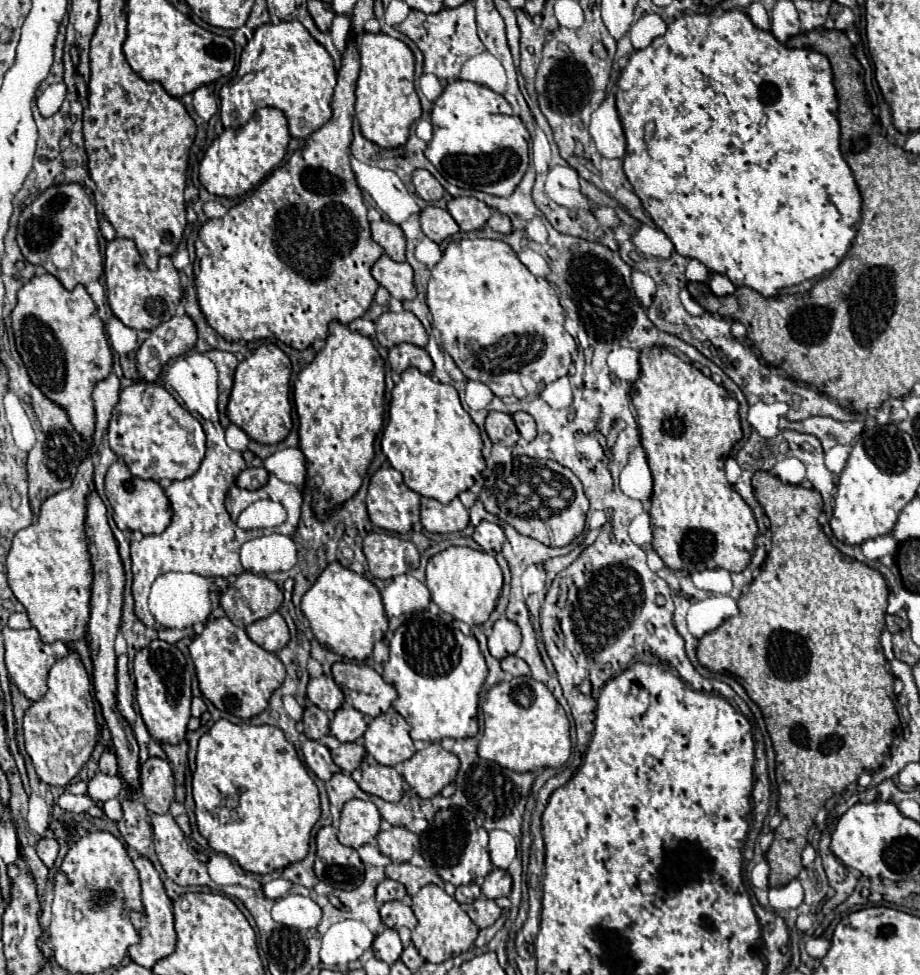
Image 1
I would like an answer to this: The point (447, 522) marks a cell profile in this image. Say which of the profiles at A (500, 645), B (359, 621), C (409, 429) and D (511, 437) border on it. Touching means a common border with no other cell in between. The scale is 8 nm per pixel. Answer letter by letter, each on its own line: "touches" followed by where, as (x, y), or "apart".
A: apart
B: apart
C: touches (438, 500)
D: apart

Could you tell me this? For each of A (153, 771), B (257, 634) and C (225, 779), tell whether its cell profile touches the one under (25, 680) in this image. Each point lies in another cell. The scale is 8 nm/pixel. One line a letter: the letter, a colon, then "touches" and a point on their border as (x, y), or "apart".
A: apart
B: apart
C: apart

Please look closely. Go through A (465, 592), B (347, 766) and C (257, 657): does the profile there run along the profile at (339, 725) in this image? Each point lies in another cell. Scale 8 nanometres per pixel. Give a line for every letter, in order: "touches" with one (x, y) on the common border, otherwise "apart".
A: apart
B: touches (351, 741)
C: apart

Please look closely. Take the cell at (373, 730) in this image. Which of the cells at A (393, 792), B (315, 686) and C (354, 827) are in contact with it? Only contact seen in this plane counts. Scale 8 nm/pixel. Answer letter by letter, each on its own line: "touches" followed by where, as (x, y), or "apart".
A: touches (379, 762)
B: apart
C: apart

